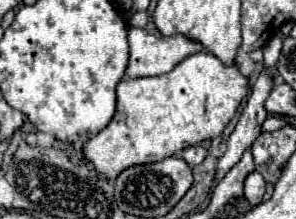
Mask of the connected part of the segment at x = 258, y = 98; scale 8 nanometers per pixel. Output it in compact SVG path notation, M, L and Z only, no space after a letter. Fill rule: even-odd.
M263 71L257 79L257 83L251 89L251 95L247 99L247 105L241 111L241 117L235 125L235 131L229 135L227 141L227 151L223 153L223 157L217 163L215 169L215 179L223 179L225 173L239 163L241 155L253 145L253 141L259 137L261 133L261 125L267 117L265 111L265 99L269 95L269 91L273 89L273 79L267 71Z

